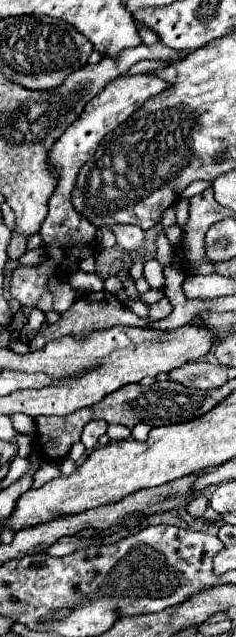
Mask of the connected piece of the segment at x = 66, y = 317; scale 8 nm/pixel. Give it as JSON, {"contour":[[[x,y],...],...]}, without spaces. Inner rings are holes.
{"contour":[[[101,291],[101,293],[83,293],[83,297],[75,299],[75,303],[73,303],[67,311],[63,311],[63,313],[59,315],[59,319],[57,319],[53,325],[47,325],[47,329],[43,329],[39,335],[35,335],[35,337],[31,339],[31,343],[29,343],[29,347],[31,347],[33,351],[37,351],[37,349],[45,347],[49,341],[59,339],[59,337],[63,337],[63,335],[77,335],[77,337],[83,337],[83,335],[89,335],[89,333],[95,331],[95,329],[107,329],[119,325],[145,327],[156,321],[165,319],[165,317],[171,313],[171,309],[173,309],[171,301],[169,301],[167,297],[163,297],[161,301],[153,303],[153,305],[149,307],[149,315],[147,318],[143,319],[143,317],[135,315],[125,303],[121,303],[121,301],[117,299],[117,295],[111,295],[109,291]]]}

